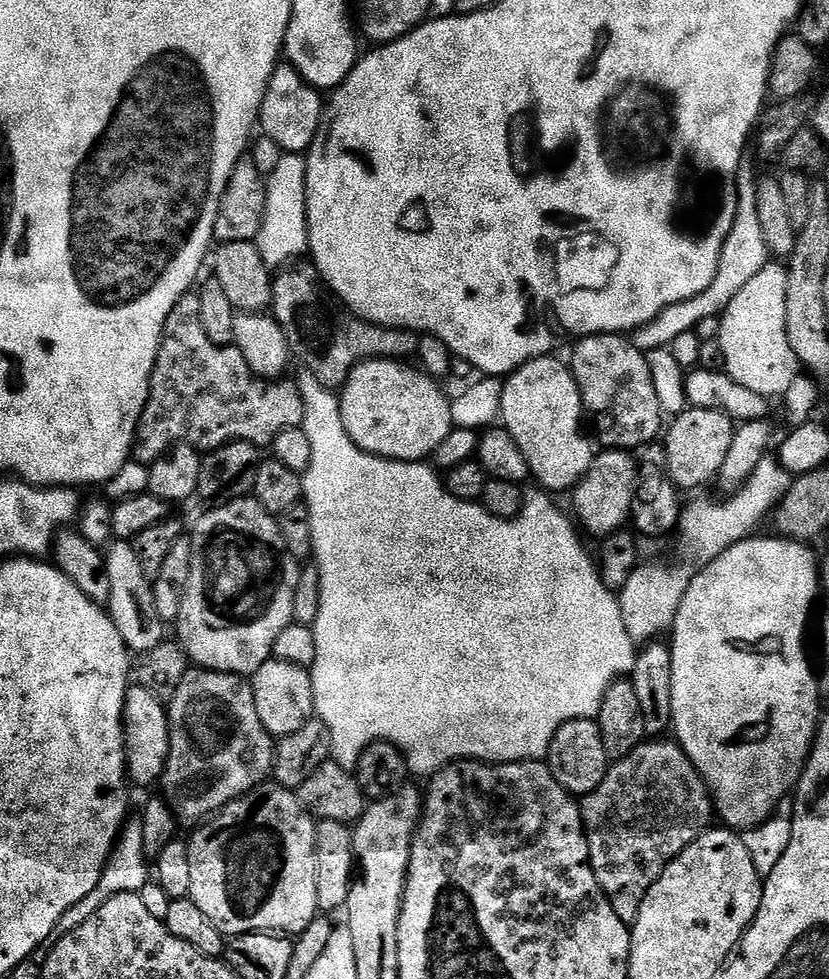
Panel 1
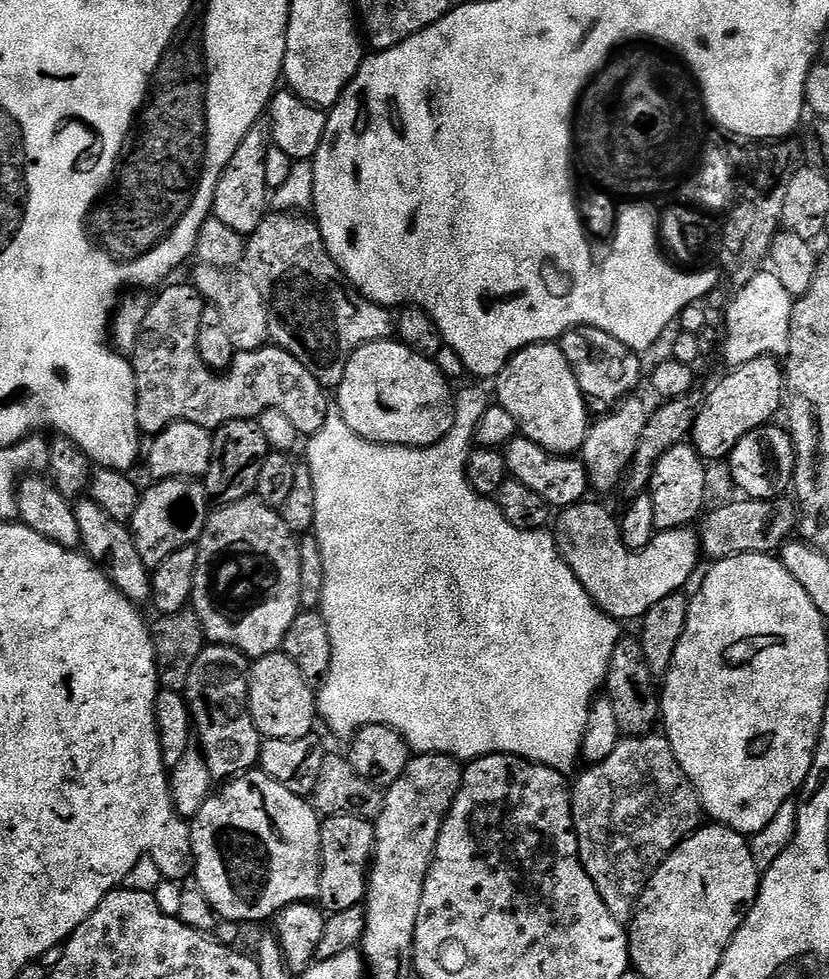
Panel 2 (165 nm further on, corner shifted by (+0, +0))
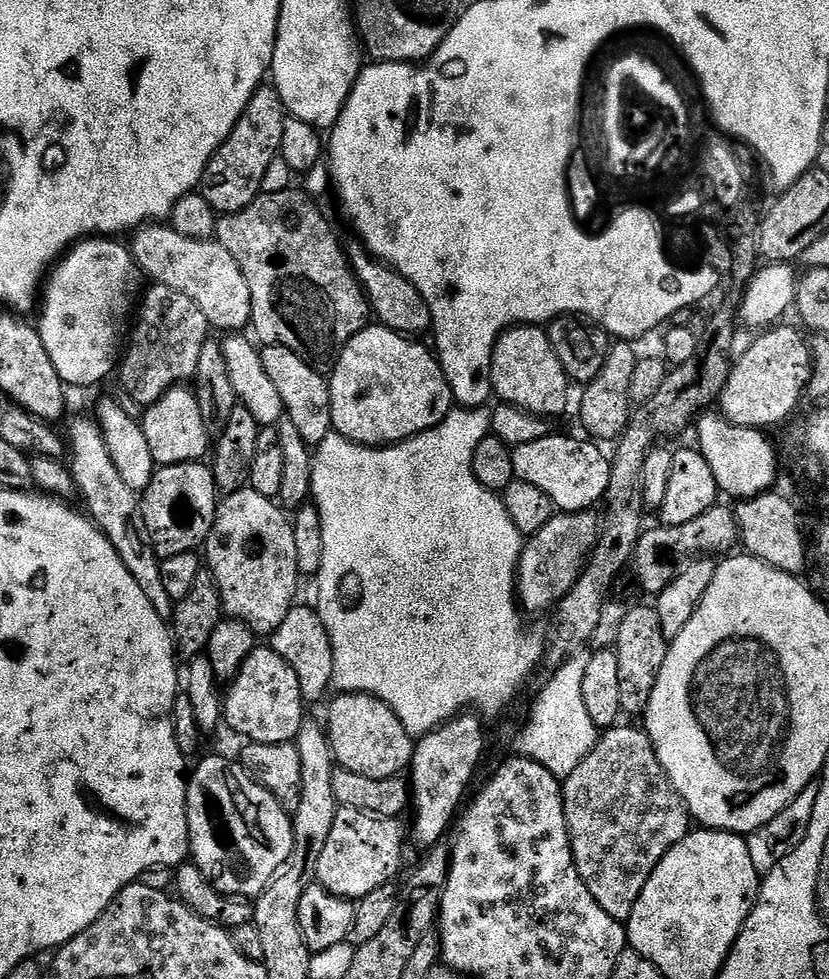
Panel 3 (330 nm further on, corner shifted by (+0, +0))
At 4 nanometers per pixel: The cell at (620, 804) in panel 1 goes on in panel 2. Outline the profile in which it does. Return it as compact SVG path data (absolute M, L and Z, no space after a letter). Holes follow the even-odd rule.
M645 734L635 738L621 739L614 750L614 754L610 754L610 758L585 767L585 769L585 772L577 778L576 784L574 780L570 788L572 798L572 826L576 830L576 841L580 847L580 862L584 866L586 874L594 882L594 886L606 906L606 910L610 910L610 914L615 920L628 922L631 921L632 914L635 912L637 904L640 903L640 896L644 893L644 887L648 884L649 880L651 880L654 873L656 873L656 869L659 868L660 863L662 863L682 841L701 827L702 821L700 821L700 816L702 817L702 805L700 797L697 796L696 789L693 788L692 783L688 781L687 776L684 775L684 771L680 769L680 764L674 758L672 747L668 745L667 739L660 734Z

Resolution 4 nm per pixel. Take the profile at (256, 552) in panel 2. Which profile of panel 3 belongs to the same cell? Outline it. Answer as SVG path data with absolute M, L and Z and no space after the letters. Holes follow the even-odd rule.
M250 486L227 493L219 501L216 520L206 541L206 568L216 580L216 592L223 611L231 619L250 626L257 637L268 638L282 626L282 618L294 607L296 587L302 583L298 570L298 549L294 547L294 530L289 513L273 497L258 494Z

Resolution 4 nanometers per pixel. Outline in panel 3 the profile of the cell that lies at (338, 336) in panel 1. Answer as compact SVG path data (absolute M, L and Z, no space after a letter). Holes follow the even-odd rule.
M291 186L280 193L263 193L250 202L246 210L221 215L216 222L215 239L226 246L230 254L234 254L234 262L238 262L238 266L242 266L242 274L246 274L246 286L250 286L252 303L250 328L256 331L255 339L270 348L282 346L286 350L294 350L302 362L328 374L334 367L334 350L347 344L355 333L369 323L370 309L360 281L345 268L342 244L340 248L327 218L306 193L296 188Z

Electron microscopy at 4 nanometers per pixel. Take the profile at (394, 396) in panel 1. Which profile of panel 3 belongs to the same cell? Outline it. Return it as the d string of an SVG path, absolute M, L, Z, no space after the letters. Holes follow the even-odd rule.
M365 326L359 332L353 335L347 344L339 349L338 355L334 360L334 367L330 373L330 406L332 407L332 426L339 435L346 439L354 441L356 444L367 444L369 446L391 446L399 444L401 440L409 440L412 436L417 436L423 432L429 432L431 428L436 428L448 417L449 412L454 407L452 391L446 382L443 370L440 369L440 361L428 348L423 348L420 342L415 339L402 336L398 332L392 332L389 328L383 326Z

